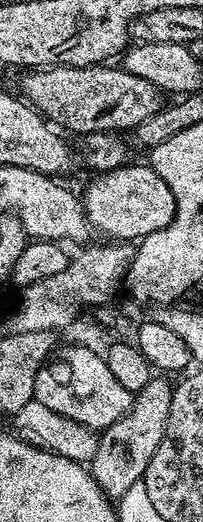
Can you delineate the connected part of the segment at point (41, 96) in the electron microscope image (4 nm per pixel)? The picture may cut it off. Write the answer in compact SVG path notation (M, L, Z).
M109 64L85 65L55 65L53 67L38 67L33 71L26 71L22 77L21 96L37 109L47 122L55 126L63 125L74 133L86 133L85 135L106 135L109 129L126 129L133 131L144 119L156 115L156 111L164 108L164 93L146 79L139 75L132 75L123 67L109 69Z

